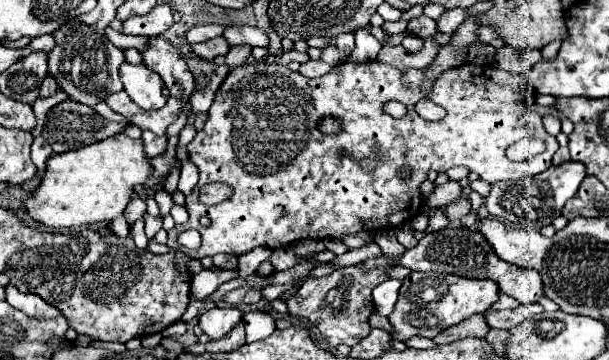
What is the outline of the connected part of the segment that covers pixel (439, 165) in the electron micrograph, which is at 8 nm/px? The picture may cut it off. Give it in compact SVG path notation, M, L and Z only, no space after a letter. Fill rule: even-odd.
M257 61L257 63L243 63L241 67L235 67L227 77L225 81L221 83L217 95L215 95L215 101L209 109L209 117L207 117L207 123L203 127L203 131L199 131L195 135L195 139L187 145L187 151L189 151L189 161L193 165L197 165L199 169L199 183L193 187L193 191L187 195L185 199L185 207L189 211L189 221L183 223L183 225L175 225L171 231L169 231L169 241L167 245L175 251L181 251L189 257L197 257L197 259L203 259L203 257L213 257L215 253L233 253L233 255L243 255L255 247L269 247L269 249L281 249L281 247L289 247L297 241L303 239L325 239L325 237L343 237L343 235L349 235L349 233L357 233L357 231L375 231L375 229L381 229L381 227L389 227L389 225L401 225L409 219L413 219L419 211L421 211L421 191L419 191L419 185L427 179L427 173L429 171L439 171L439 173L445 173L447 169L451 167L467 167L469 171L477 173L483 181L487 183L499 183L499 181L517 181L517 179L525 179L525 177L533 177L533 175L539 175L543 171L547 171L551 167L551 157L553 153L559 149L559 143L553 135L549 135L545 129L543 129L543 117L539 113L533 113L529 111L527 107L527 97L529 97L529 83L527 83L527 77L525 75L515 75L515 73L509 73L509 71L503 71L503 69L495 69L495 67L489 67L489 65L479 65L475 67L473 73L469 73L467 77L467 67L451 67L439 75L439 79L435 79L433 87L429 93L423 93L421 91L421 81L425 79L425 73L427 69L407 69L405 73L401 73L397 67L389 65L389 63L381 63L381 61L371 61L371 63L363 63L363 65L357 65L357 63L339 63L335 65L327 75L323 77L315 77L315 79L309 79L297 71L291 71L289 67L285 65L277 65L277 63L263 63L263 61ZM421 99L429 99L437 105L441 105L447 115L441 119L441 121L425 121L423 117L419 117L415 113L415 103L421 101ZM385 101L401 101L407 105L407 115L401 117L401 119L395 119L391 115L387 115L383 111L383 103ZM325 117L333 117L333 119L339 119L341 121L341 131L335 133L335 135L325 135L319 131L319 121L323 121ZM525 137L539 137L545 141L545 151L539 153L539 155L533 155L521 163L513 163L507 159L505 155L505 149L515 143L515 141L521 141ZM401 167L411 167L415 173L411 177L409 183L403 183L401 177L399 177L399 169ZM213 181L221 181L221 183L227 183L231 185L233 189L233 195L219 203L219 205L213 205L213 207L207 207L207 205L201 205L197 201L199 197L199 187L207 185L207 183L213 183ZM207 215L211 219L211 225L209 227L201 227L199 219ZM187 229L197 229L201 233L201 247L199 249L187 249L183 247L181 243L177 243L177 237L181 231L187 231Z

